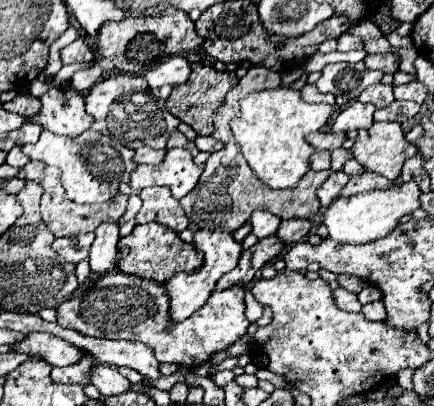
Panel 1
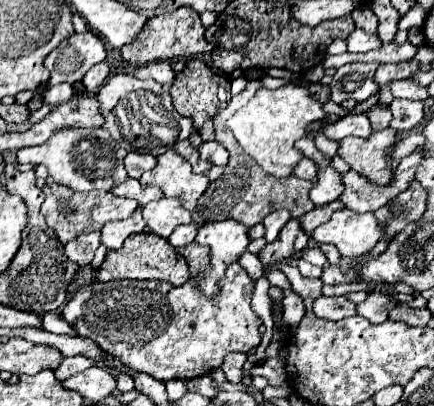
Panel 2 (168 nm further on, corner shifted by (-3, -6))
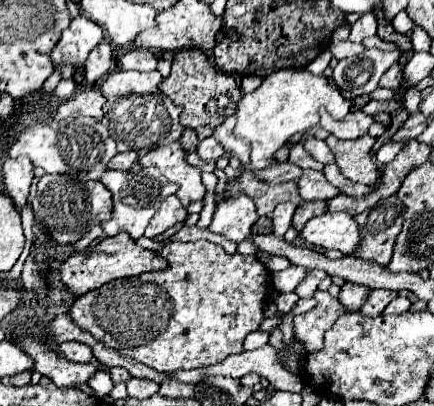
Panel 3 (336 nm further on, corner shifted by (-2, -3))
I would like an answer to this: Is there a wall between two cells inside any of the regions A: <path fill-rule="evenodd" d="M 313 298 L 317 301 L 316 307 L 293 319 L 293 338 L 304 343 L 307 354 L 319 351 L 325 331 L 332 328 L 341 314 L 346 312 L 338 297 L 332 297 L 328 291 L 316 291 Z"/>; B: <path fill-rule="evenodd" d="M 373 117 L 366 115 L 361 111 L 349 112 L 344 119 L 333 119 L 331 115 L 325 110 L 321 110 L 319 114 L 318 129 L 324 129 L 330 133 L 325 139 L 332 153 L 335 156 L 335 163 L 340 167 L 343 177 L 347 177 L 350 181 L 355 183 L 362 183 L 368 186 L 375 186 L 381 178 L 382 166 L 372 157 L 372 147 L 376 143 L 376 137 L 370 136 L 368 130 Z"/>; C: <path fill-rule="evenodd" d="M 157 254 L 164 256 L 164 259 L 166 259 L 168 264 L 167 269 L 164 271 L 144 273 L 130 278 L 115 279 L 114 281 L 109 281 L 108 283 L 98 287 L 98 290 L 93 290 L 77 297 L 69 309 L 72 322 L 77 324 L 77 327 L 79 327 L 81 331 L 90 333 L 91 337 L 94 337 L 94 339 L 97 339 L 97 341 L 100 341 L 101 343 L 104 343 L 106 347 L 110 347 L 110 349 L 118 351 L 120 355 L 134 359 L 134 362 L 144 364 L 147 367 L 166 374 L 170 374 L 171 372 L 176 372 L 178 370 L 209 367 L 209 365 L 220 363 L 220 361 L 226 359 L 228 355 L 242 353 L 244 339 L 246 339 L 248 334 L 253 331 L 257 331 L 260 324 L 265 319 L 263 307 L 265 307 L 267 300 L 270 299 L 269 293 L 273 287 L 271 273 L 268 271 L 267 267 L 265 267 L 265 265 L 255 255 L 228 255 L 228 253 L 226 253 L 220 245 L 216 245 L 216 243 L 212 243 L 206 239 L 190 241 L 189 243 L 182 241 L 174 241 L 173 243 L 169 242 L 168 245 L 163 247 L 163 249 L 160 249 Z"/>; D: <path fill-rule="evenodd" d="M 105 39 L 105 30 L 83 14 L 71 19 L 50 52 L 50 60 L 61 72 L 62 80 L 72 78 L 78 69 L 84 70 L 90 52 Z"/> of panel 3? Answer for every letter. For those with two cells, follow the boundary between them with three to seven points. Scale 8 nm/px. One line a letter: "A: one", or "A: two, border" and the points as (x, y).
A: one
B: two, border (330, 134), (343, 139), (358, 138), (367, 134)
C: one
D: one

